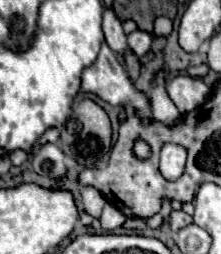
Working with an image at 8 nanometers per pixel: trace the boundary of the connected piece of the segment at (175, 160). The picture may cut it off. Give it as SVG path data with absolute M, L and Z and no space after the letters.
M165 144L163 150L161 150L161 164L159 164L159 170L161 170L163 178L167 178L167 180L181 178L185 158L187 158L187 150L183 146Z

